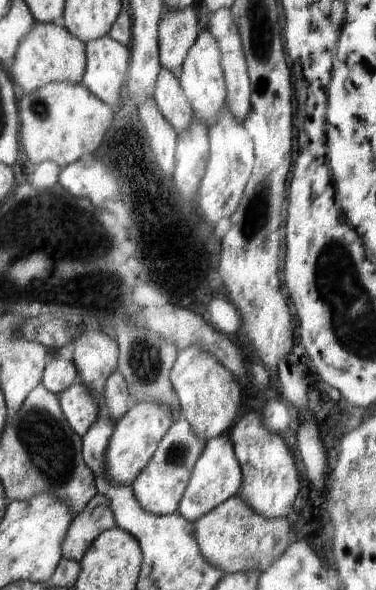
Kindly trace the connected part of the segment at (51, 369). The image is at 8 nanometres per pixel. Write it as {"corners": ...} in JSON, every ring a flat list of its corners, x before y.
{"corners":[[51,352,51,357,45,366,41,383,48,392,60,396,64,389,74,384,76,376,79,376,79,374,72,361,64,360,62,355,56,355]]}

